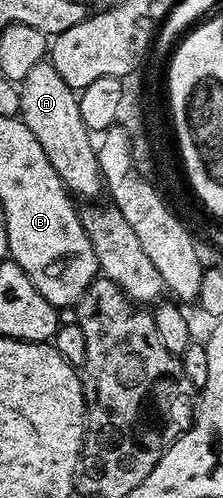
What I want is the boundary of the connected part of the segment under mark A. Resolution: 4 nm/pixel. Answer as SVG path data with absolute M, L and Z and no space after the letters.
M42 62L38 66L34 66L34 70L30 70L30 74L26 74L26 78L19 81L18 87L20 92L19 119L24 121L30 134L34 134L34 138L38 138L38 146L42 146L42 150L46 150L46 158L50 158L50 166L54 166L54 170L58 174L58 178L62 178L65 188L77 197L79 197L78 195L96 196L102 192L102 177L96 157L98 148L94 143L93 133L88 131L86 122L82 122L82 110L78 110L79 95L64 81L62 74L58 74L58 70L54 70L51 62Z

